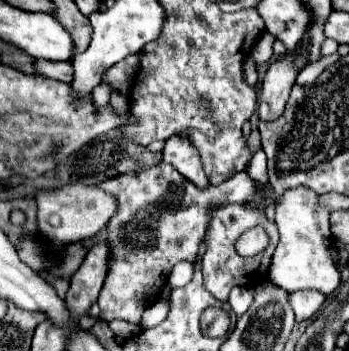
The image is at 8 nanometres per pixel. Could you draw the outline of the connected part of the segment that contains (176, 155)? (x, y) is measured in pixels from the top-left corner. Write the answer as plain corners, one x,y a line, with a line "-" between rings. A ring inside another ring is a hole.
170,137
166,141
164,161
174,165
186,179
190,179
196,187
206,187
208,179
202,169
200,153
196,153
196,147
192,147
190,141
184,141
184,137

